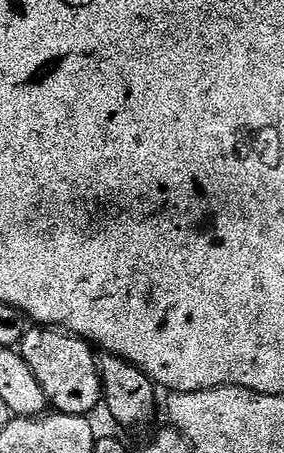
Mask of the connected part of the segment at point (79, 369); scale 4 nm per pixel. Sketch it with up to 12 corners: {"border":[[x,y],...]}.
{"border":[[32,326],[18,351],[49,405],[91,417],[98,356],[76,334]]}

